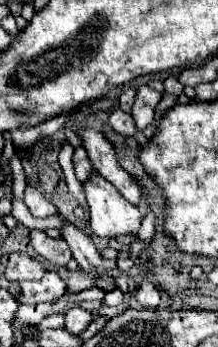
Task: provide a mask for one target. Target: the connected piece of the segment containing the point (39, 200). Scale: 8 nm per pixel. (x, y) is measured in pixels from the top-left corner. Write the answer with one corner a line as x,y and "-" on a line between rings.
27,187
25,205
29,207
29,211
31,211
33,217
51,217
51,215
59,213
57,207
53,203
49,203
45,199
45,195
39,195
39,191
35,187

